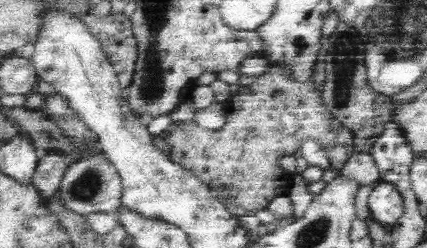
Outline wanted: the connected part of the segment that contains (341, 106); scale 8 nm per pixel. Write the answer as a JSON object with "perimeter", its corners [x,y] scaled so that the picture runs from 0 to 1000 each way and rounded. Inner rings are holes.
{"perimeter":[[[806,89],[792,97],[787,129],[773,145],[773,218],[806,218],[820,234],[778,234],[759,250],[763,266],[761,331],[756,339],[756,419],[763,448],[799,508],[806,508],[827,544],[829,613],[867,613],[881,565],[899,540],[904,508],[918,488],[927,423],[916,411],[913,391],[881,375],[859,327],[859,282],[855,278],[855,194],[852,165],[824,113],[810,113]]]}

